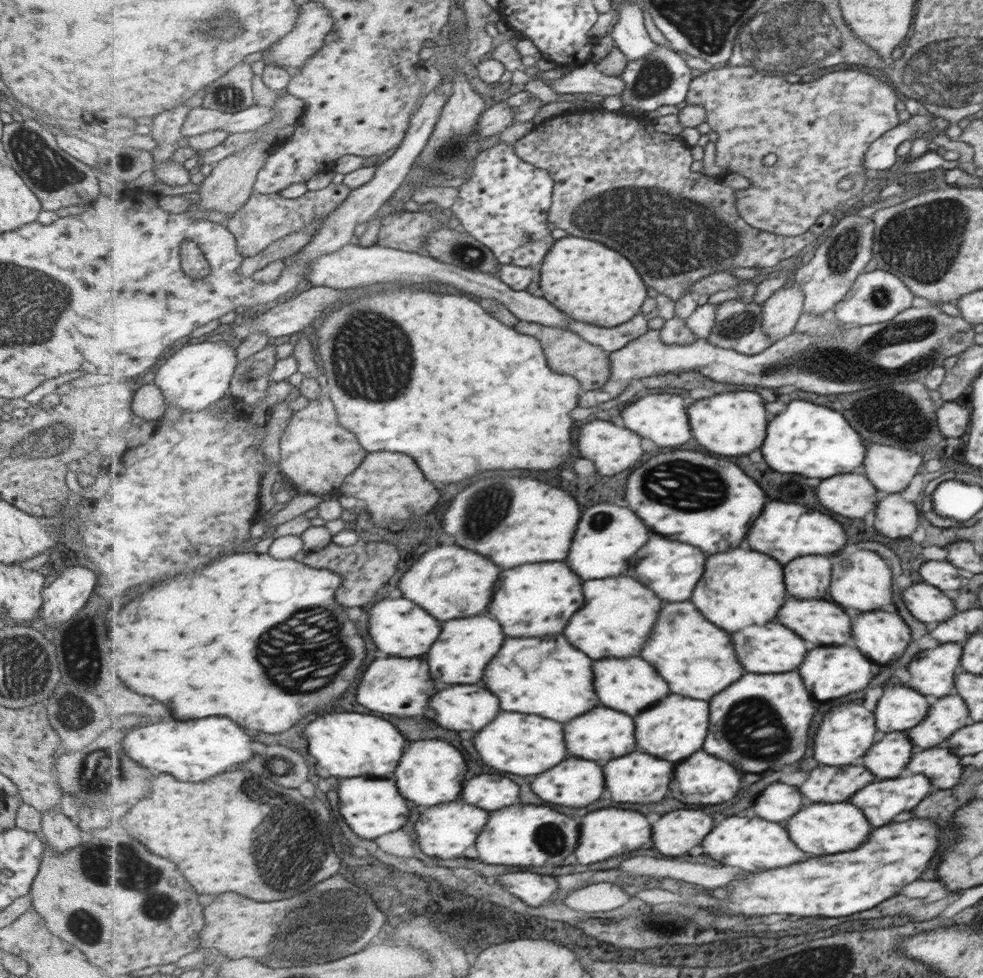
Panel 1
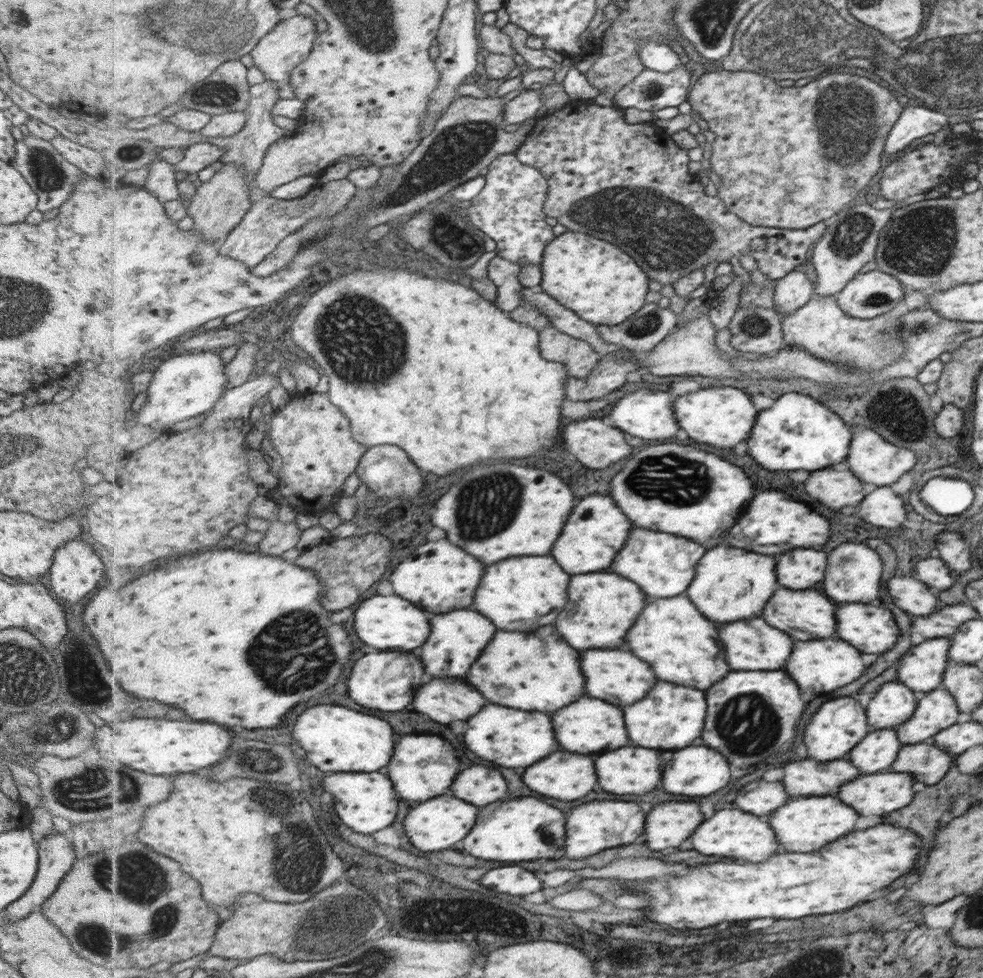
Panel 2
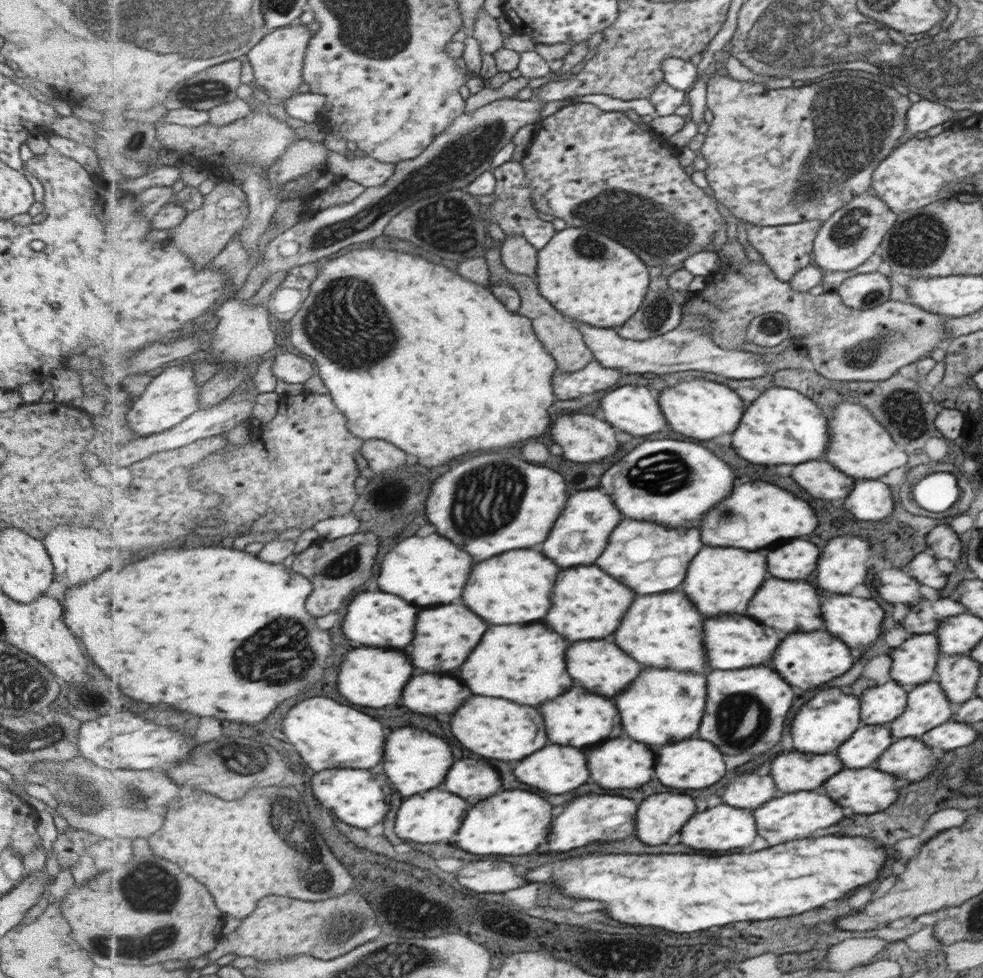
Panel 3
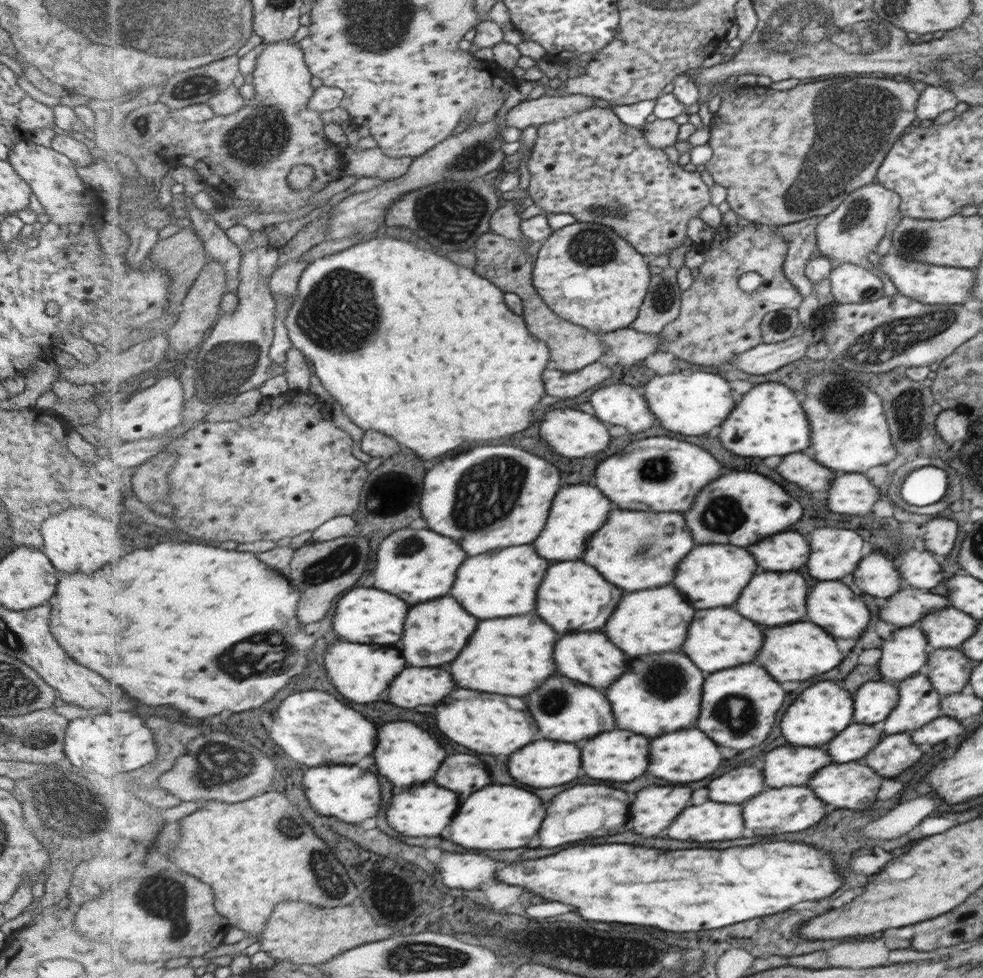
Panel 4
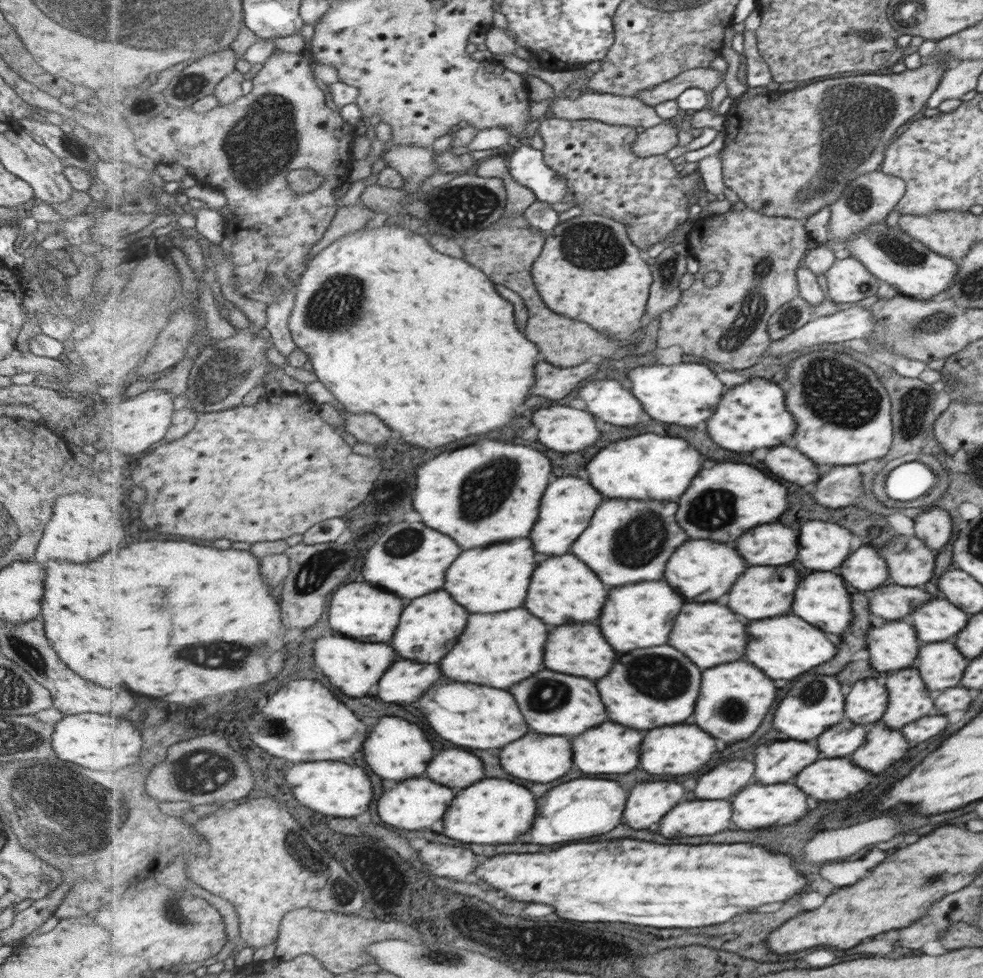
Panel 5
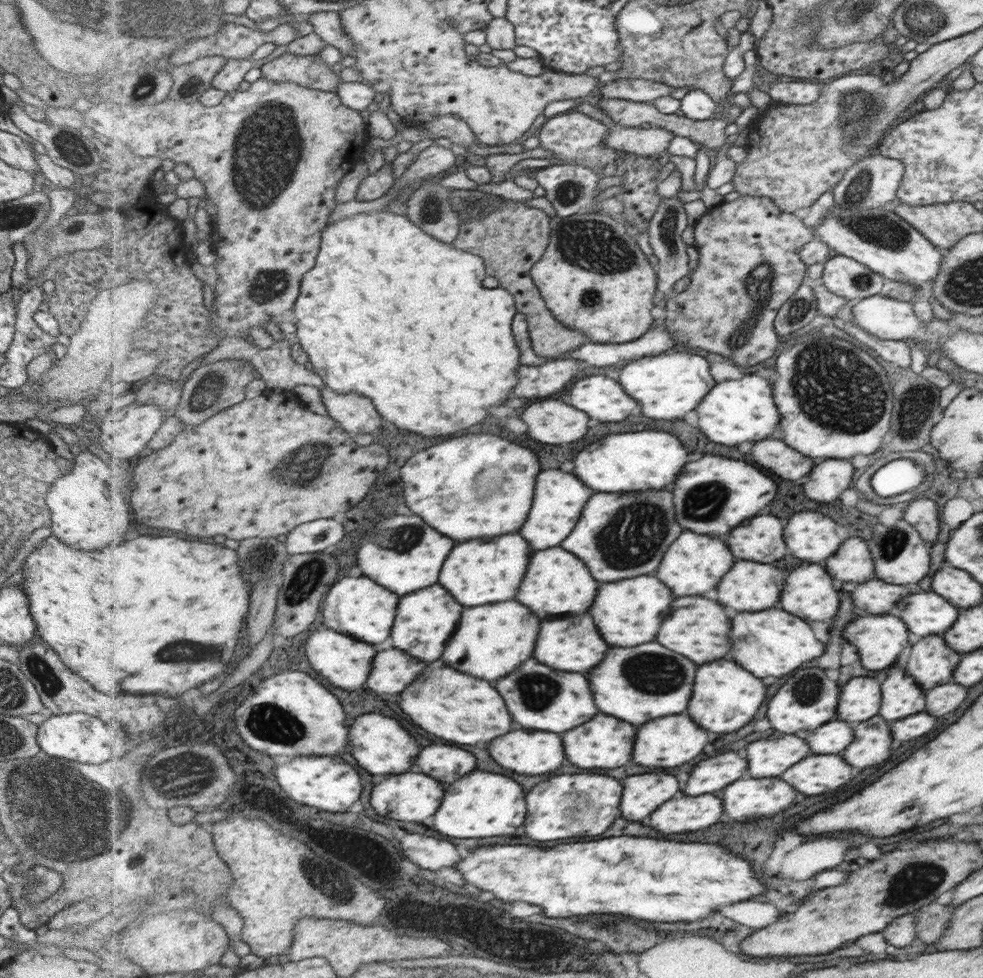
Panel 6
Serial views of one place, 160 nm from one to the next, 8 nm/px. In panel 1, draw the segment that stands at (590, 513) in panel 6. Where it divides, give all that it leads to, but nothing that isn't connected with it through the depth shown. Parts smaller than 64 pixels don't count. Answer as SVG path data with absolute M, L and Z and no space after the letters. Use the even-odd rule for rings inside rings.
M653 536L649 540L649 546L645 546L645 554L641 554L637 562L633 562L633 570L629 570L629 576L637 578L639 582L645 582L651 590L657 590L657 594L661 594L661 598L669 602L685 602L693 596L693 590L703 578L705 562L707 562L707 556L697 546Z

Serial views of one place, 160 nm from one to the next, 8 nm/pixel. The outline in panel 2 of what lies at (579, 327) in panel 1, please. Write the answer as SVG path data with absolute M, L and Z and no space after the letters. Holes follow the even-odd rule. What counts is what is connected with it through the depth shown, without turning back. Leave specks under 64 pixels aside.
M647 303L640 312L635 313L627 321L611 326L596 325L596 329L605 342L643 353L653 350L663 342L669 336L669 332L676 329L677 322L678 314L675 314L669 306L661 308L658 303Z

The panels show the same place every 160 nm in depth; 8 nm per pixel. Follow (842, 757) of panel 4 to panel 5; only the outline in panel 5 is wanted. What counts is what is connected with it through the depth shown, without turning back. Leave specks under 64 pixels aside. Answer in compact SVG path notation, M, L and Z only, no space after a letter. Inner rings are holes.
M845 720L841 722L841 726L833 726L829 734L821 734L821 742L817 742L817 748L821 750L823 758L849 756L863 744L863 738L865 738L865 728L849 724Z

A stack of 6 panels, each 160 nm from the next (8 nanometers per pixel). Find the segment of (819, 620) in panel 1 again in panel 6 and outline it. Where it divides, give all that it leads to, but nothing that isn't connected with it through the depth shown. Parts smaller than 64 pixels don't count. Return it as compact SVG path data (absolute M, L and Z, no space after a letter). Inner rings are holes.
M737 562L733 566L733 572L729 572L729 578L717 586L719 602L737 610L753 610L761 612L767 608L773 608L781 584L783 584L785 572L773 568L773 564L761 564L761 562Z

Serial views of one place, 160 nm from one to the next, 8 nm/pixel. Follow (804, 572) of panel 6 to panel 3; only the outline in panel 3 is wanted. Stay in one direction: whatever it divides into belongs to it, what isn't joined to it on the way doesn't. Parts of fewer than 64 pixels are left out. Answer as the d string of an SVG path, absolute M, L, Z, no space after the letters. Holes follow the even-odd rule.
M831 596L825 606L825 630L841 638L847 646L873 646L881 630L883 610L873 600L853 596Z

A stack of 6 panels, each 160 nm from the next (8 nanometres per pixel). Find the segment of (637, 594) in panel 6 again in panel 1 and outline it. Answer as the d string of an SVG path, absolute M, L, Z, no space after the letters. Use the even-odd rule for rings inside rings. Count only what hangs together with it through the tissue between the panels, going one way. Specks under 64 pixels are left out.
M693 602L665 606L665 614L661 614L661 622L657 622L657 630L653 630L653 638L649 638L641 656L661 670L661 676L673 686L675 694L697 700L711 700L745 674L731 634L709 622Z

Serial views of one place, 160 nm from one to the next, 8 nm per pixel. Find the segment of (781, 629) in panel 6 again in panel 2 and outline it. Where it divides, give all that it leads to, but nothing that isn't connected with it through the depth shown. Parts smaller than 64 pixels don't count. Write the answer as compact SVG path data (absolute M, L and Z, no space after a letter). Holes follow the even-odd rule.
M811 640L811 642L797 642L797 650L793 650L793 662L785 666L787 674L793 674L797 682L801 682L801 690L807 692L811 688L815 694L833 692L845 684L857 681L862 676L863 664L859 652L843 640Z

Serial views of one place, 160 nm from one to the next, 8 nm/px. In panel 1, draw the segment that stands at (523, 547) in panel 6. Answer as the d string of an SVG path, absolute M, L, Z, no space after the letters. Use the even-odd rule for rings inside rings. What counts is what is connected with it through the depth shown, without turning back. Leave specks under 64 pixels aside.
M541 562L505 570L505 582L493 594L493 606L489 610L511 638L539 638L561 634L563 626L569 624L571 616L583 604L583 580L565 562Z

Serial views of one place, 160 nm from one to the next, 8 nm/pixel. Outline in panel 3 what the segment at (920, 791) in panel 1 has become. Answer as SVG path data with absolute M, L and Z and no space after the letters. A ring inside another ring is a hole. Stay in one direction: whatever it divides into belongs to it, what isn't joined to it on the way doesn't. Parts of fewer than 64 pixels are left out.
M873 768L841 770L841 774L829 778L823 794L837 798L837 806L851 808L855 814L873 814L891 806L897 798L893 782L891 774Z

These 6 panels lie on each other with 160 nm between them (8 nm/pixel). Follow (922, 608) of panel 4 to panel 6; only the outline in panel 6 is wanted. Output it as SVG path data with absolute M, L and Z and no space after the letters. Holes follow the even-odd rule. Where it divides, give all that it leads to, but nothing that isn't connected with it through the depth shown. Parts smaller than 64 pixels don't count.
M869 580L865 584L859 584L851 592L851 600L857 608L869 612L869 614L885 614L889 612L897 600L903 596L909 596L911 590L905 586L893 586L885 584L881 580Z

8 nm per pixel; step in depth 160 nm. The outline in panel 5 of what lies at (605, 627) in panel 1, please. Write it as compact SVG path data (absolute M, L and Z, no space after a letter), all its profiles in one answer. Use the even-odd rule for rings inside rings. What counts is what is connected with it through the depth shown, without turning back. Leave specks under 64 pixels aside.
M565 554L541 562L541 570L537 570L537 578L533 578L533 590L529 590L529 602L525 606L555 626L569 622L597 622L607 596L609 588L599 580L599 576L585 562L577 560L577 556Z

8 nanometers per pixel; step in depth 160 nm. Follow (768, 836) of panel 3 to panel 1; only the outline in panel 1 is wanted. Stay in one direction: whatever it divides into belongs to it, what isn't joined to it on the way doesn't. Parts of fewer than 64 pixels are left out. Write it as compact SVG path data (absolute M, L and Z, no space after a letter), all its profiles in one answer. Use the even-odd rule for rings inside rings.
M849 802L810 804L802 806L802 808L805 810L790 816L786 822L783 822L783 826L792 841L797 842L797 846L801 846L800 849L805 850L807 854L823 856L823 854L847 852L847 850L855 850L859 844L863 844L867 840L867 834L871 828L869 828L867 820L863 818L861 810Z

